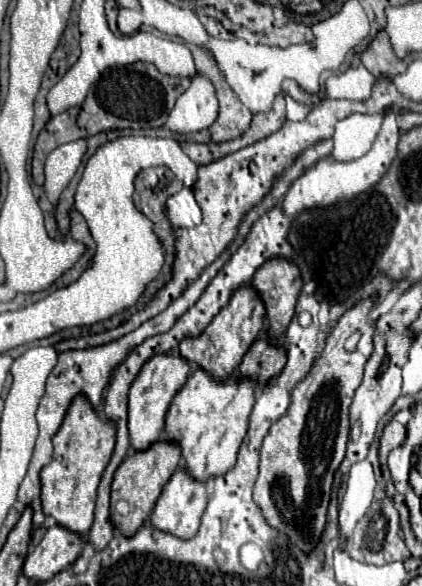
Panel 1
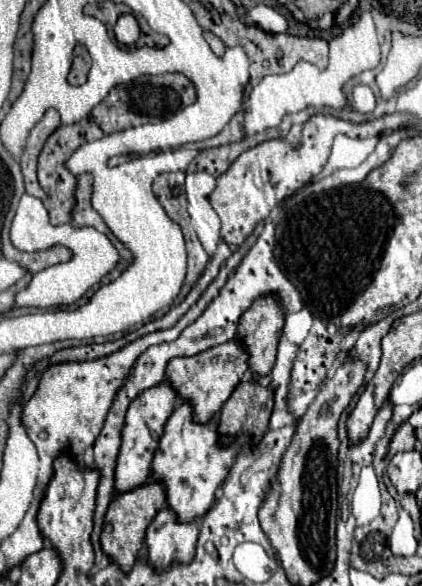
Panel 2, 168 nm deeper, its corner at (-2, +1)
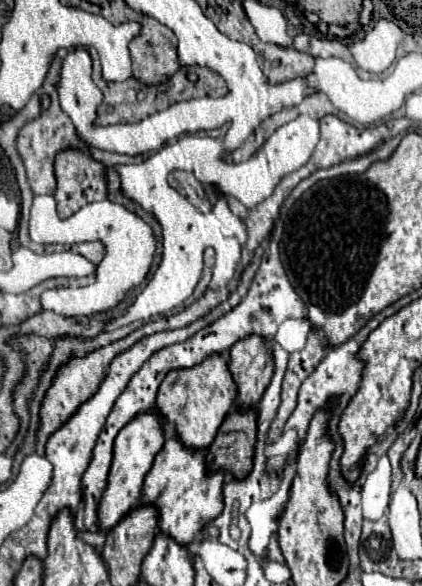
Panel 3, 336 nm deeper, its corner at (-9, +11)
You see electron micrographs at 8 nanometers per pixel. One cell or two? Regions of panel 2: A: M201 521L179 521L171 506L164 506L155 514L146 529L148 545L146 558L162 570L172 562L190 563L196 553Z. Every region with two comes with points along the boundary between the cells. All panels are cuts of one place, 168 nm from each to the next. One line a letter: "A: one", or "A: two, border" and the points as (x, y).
A: one

